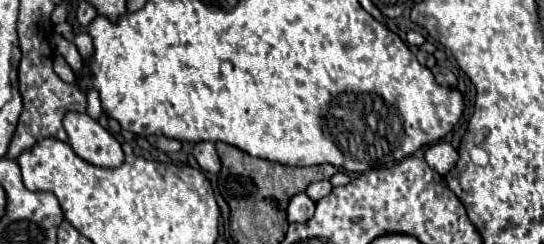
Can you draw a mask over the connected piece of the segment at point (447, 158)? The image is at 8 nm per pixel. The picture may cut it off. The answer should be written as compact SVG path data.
M435 143L425 149L425 161L431 169L435 169L439 175L449 173L453 165L457 163L457 151L449 143Z

